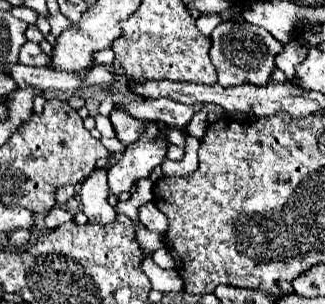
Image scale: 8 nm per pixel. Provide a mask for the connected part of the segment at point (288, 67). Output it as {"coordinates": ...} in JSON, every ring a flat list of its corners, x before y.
{"coordinates":[[293,39,293,41,285,43,283,45,283,51,275,57,275,65,287,75,287,81,291,85,301,87,301,83,295,79,295,67,305,59,305,53,307,53,307,49]]}

